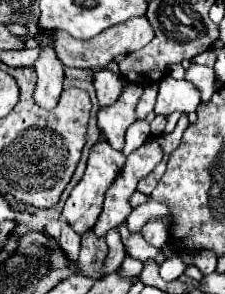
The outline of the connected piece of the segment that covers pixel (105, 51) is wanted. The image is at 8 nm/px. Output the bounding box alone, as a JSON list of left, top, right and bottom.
[54,16,154,68]

